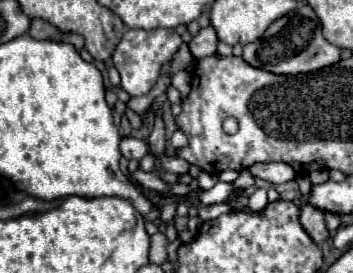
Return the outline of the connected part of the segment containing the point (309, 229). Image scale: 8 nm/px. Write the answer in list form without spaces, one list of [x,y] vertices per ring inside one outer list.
[[[308,203],[302,205],[300,209],[300,223],[304,227],[304,231],[320,245],[328,239],[328,229],[326,229],[326,221],[324,221],[324,213],[316,207],[310,207]]]

